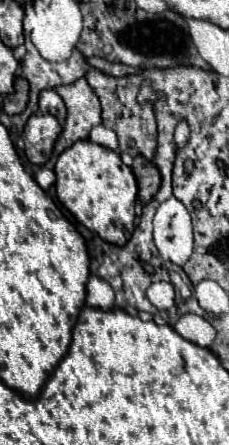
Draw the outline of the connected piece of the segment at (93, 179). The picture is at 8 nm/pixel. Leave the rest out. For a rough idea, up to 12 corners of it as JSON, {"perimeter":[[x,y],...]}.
{"perimeter":[[76,141],[56,197],[104,241],[134,231],[138,185],[120,155]]}

